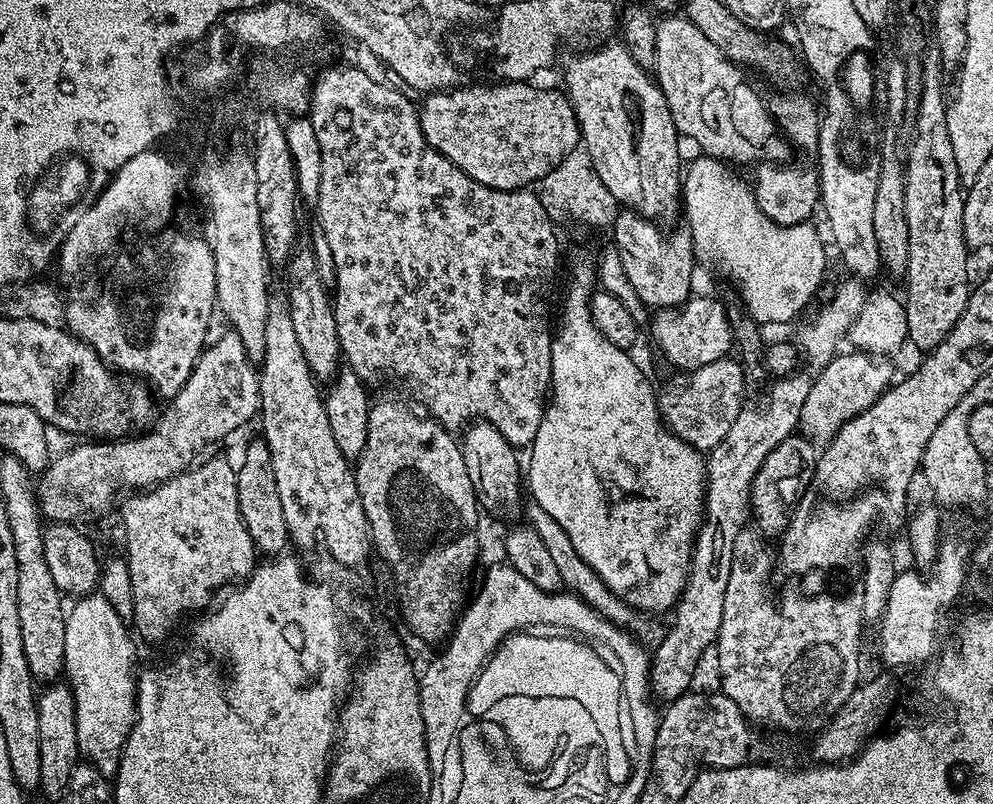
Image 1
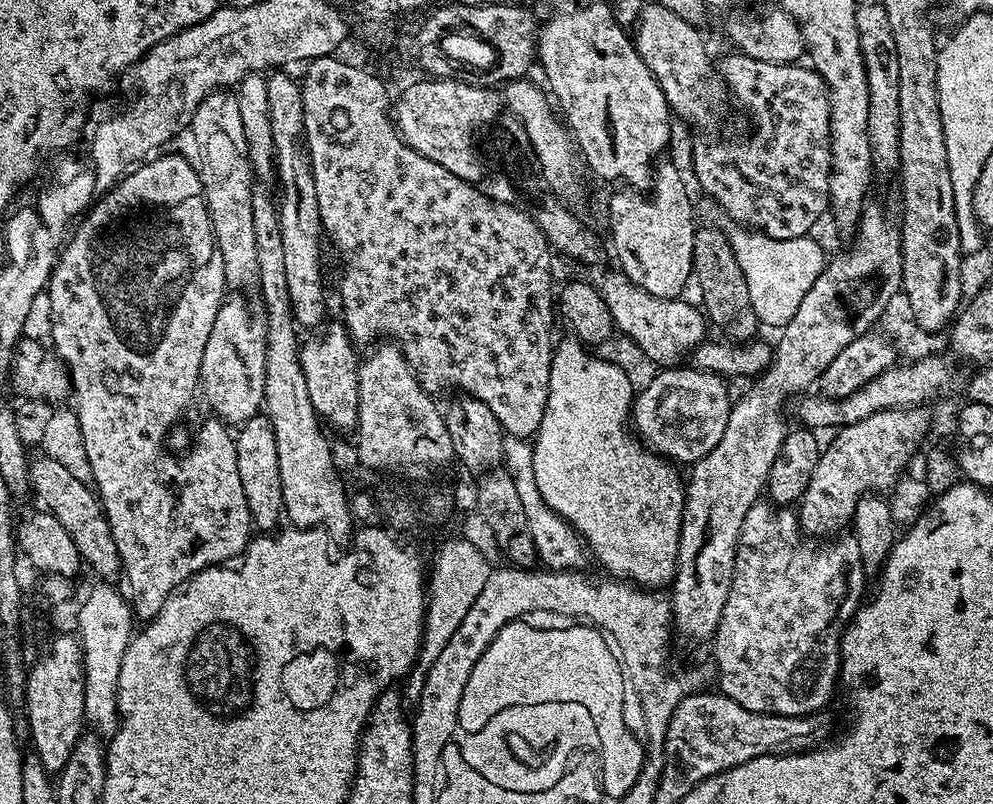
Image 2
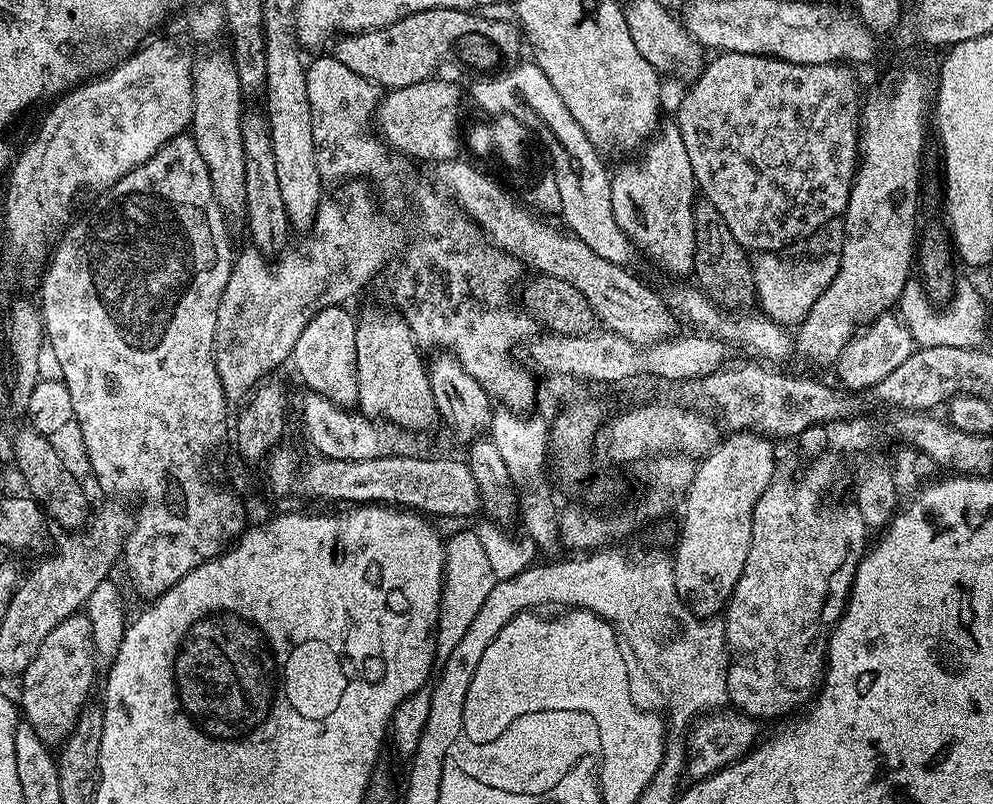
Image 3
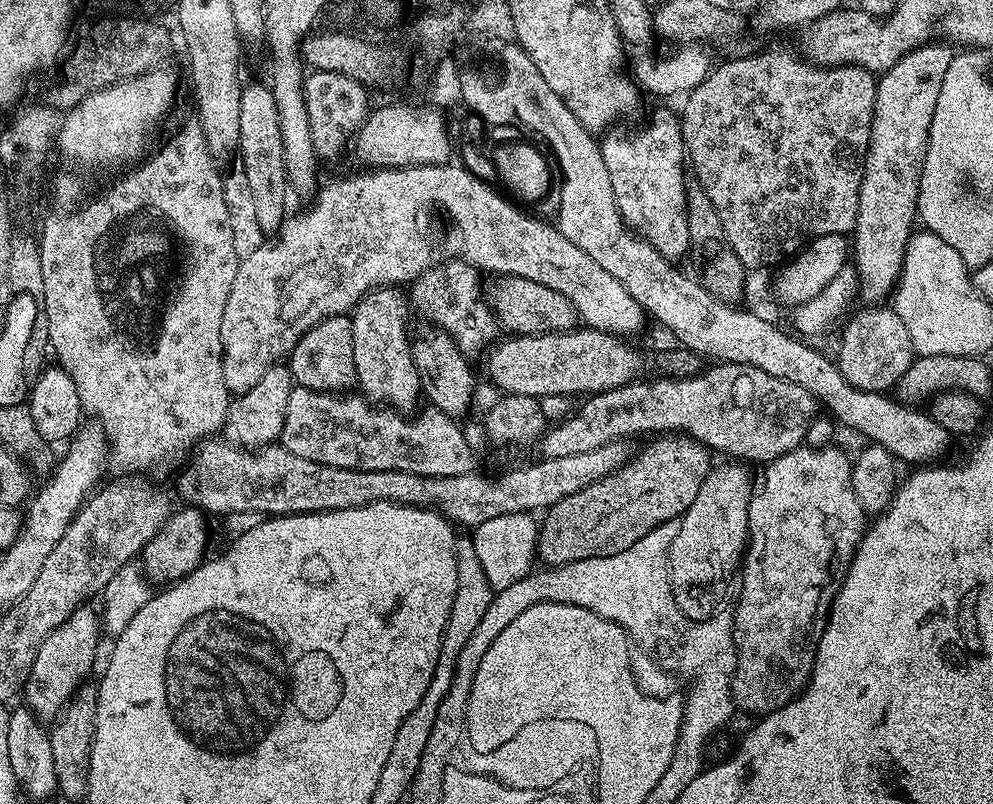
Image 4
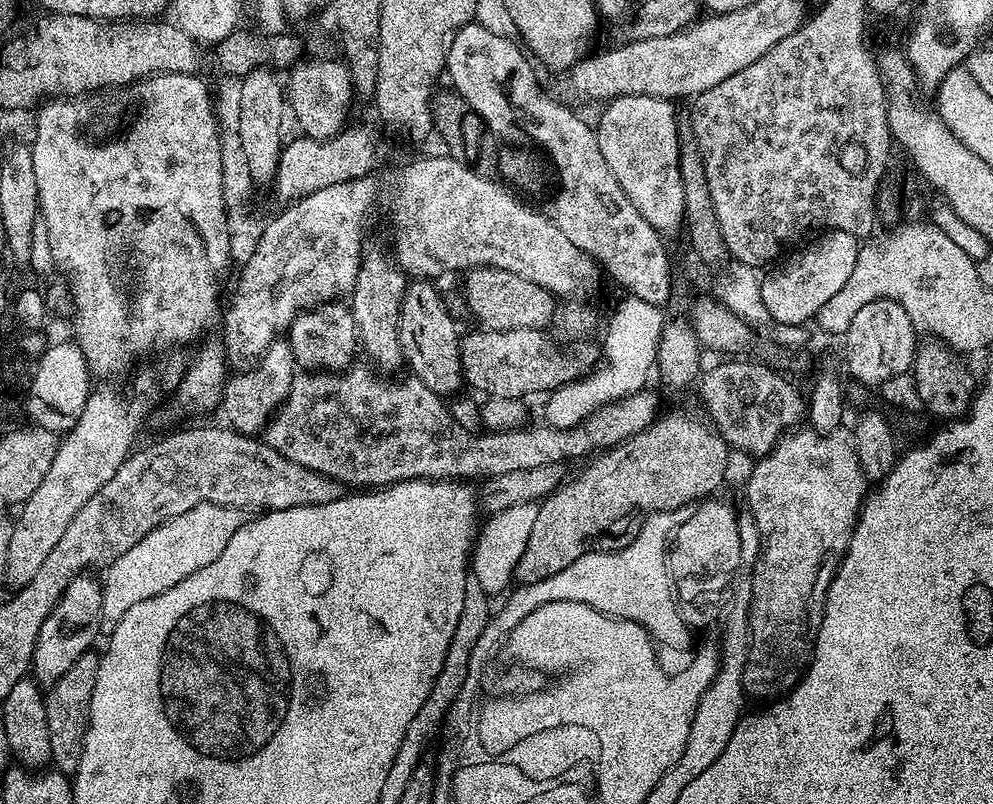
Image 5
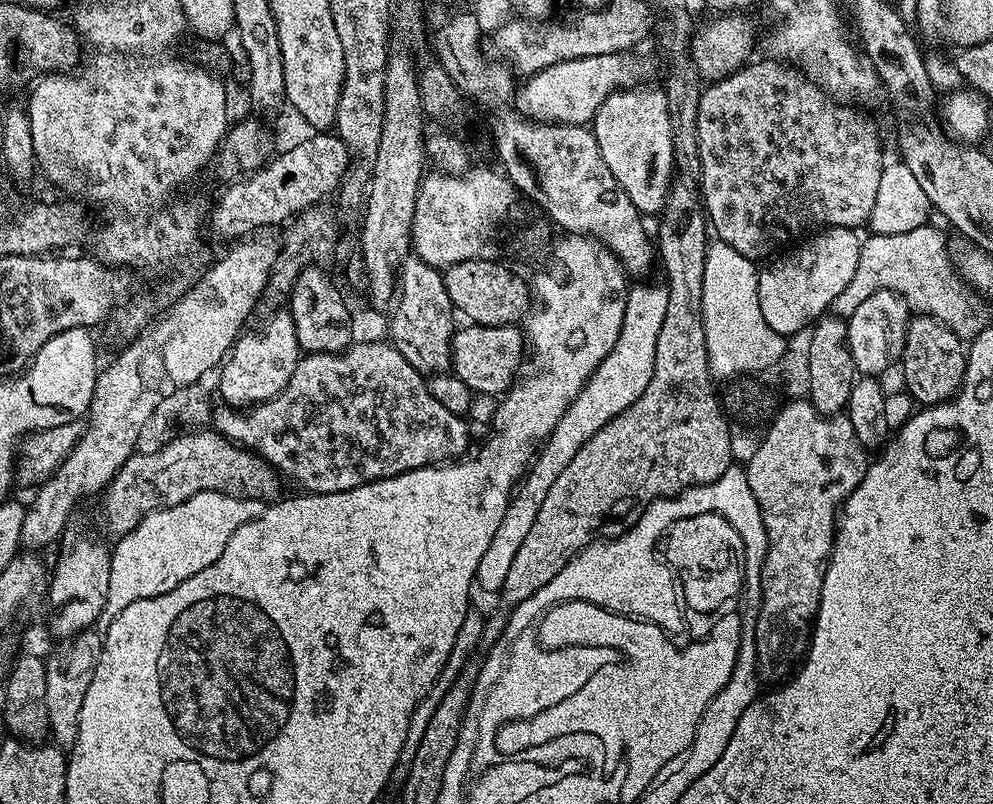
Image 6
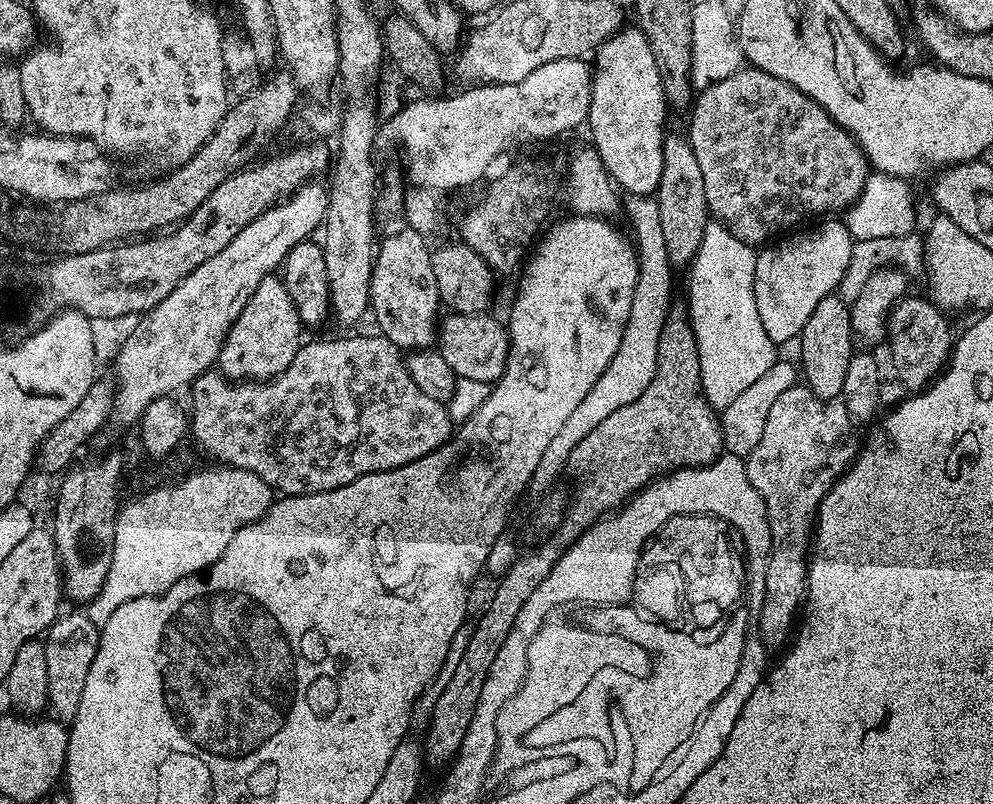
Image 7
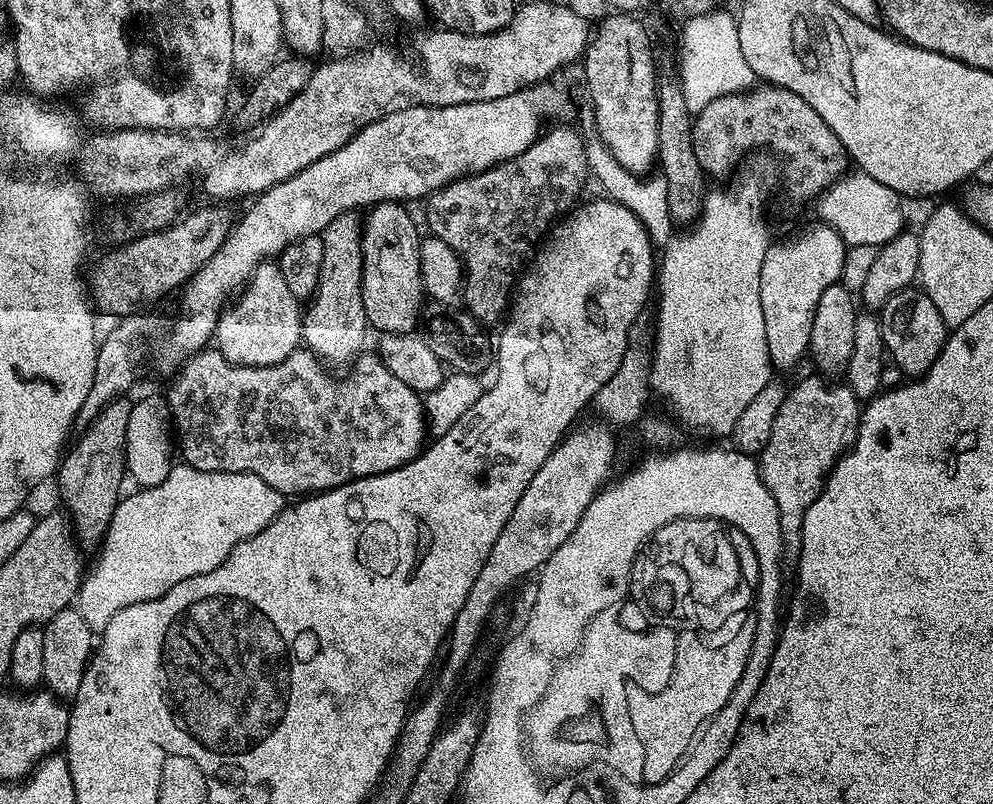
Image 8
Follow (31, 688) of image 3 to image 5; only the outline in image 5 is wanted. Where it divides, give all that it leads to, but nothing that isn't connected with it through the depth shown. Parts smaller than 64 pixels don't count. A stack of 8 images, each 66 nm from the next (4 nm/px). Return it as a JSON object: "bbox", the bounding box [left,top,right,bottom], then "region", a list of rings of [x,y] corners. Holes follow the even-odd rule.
{"bbox":[31,574,102,686],"region":[[[92,574],[76,576],[70,586],[60,595],[60,601],[50,610],[46,622],[36,639],[36,649],[32,655],[31,675],[37,684],[51,686],[55,680],[62,678],[82,654],[93,647],[92,643],[100,636],[100,615],[102,614],[102,584]]]}

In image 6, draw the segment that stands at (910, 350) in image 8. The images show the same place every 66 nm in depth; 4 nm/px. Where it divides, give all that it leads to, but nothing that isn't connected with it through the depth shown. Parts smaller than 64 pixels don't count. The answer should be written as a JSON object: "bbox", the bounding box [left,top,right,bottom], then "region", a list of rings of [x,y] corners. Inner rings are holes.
{"bbox":[898,315,966,406],"region":[[[913,315],[906,326],[904,335],[904,348],[900,352],[898,369],[904,375],[904,384],[908,392],[917,400],[917,405],[927,406],[929,404],[941,404],[953,399],[960,390],[960,384],[964,381],[964,370],[966,368],[966,344],[961,340],[950,326],[938,322],[933,316]]]}

